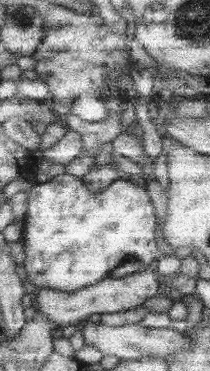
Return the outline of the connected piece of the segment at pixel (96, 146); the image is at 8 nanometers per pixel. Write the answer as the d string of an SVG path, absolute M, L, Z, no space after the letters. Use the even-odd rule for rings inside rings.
M109 111L109 118L100 123L85 122L81 117L72 113L71 116L64 119L64 122L70 130L81 134L84 147L89 155L101 154L103 151L107 151L112 143L124 133L125 127L121 121L123 112L117 114Z

